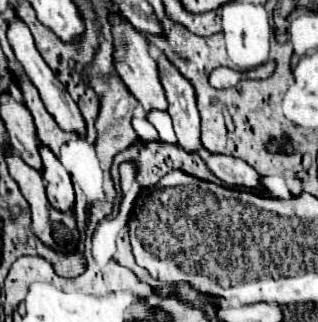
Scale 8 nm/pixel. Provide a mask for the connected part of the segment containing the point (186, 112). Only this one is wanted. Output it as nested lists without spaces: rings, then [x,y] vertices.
[[[166,56],[158,60],[158,68],[170,104],[168,114],[174,122],[174,132],[178,136],[180,148],[190,154],[202,152],[204,146],[200,142],[200,114],[196,108],[192,84],[180,76],[180,72],[166,60]]]

